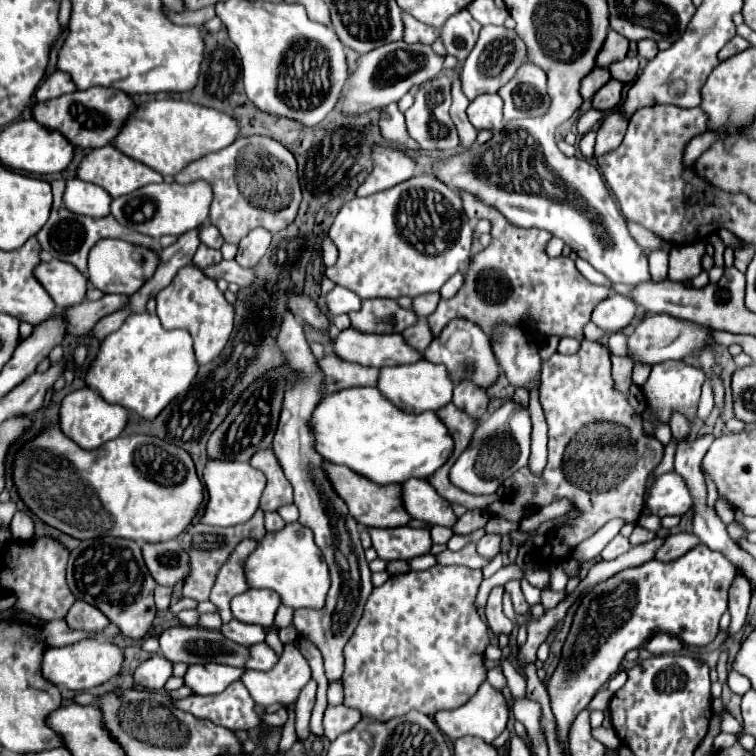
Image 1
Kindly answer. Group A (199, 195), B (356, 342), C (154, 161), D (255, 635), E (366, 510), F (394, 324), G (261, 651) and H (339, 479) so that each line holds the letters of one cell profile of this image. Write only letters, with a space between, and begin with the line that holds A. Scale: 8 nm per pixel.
A
B
C
D
E H
F
G

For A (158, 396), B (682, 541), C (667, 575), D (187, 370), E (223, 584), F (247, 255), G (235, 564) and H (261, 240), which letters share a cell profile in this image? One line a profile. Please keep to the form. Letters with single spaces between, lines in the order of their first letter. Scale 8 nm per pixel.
A D
B
C
E G
F H

